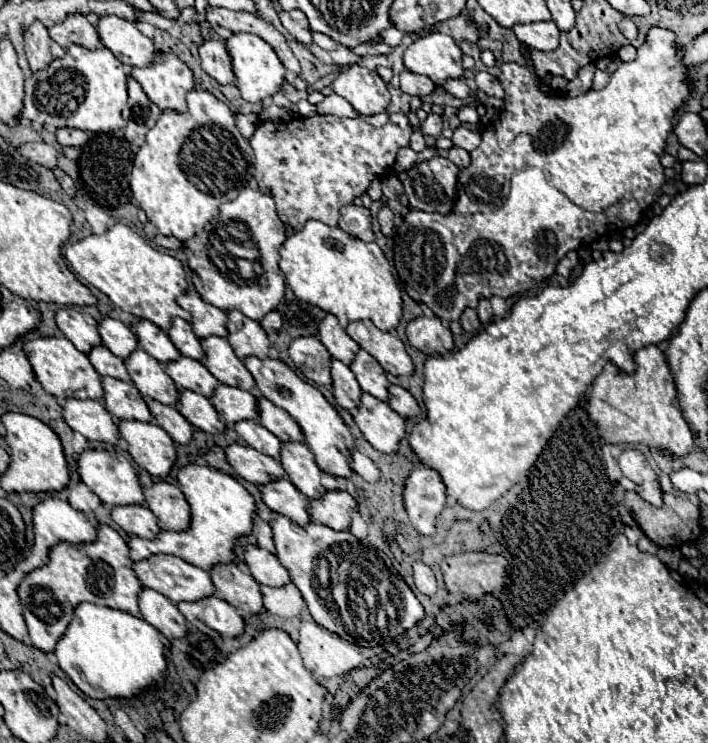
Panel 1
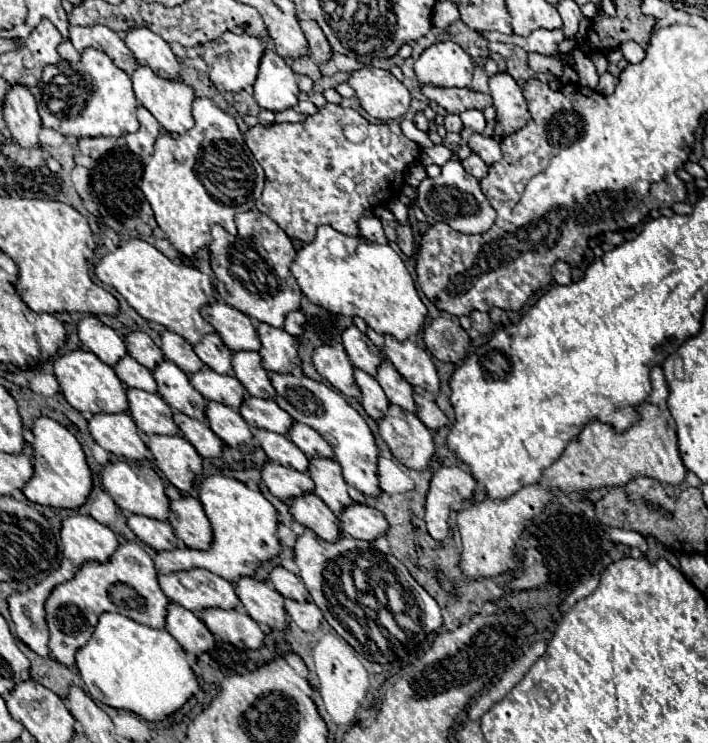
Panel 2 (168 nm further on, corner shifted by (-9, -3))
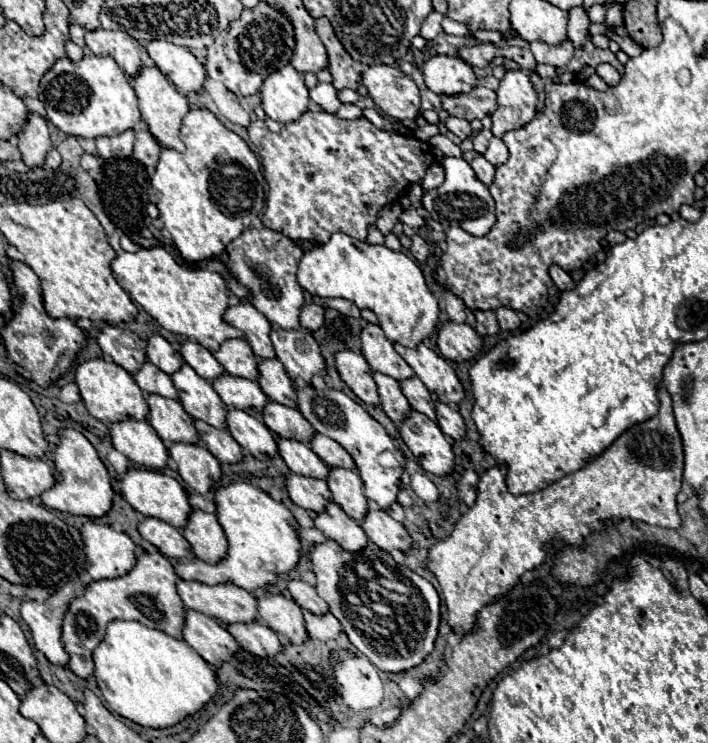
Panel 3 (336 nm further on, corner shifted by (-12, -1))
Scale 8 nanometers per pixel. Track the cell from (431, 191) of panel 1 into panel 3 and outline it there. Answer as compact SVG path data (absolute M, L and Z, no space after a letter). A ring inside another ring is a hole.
M444 158L442 162L444 166L444 182L434 188L434 190L428 190L422 198L422 204L424 208L428 210L430 218L438 220L444 228L450 228L450 226L460 226L464 228L468 234L472 236L484 236L496 222L496 210L494 210L494 198L490 196L488 192L488 186L484 186L472 166L464 160L464 158Z

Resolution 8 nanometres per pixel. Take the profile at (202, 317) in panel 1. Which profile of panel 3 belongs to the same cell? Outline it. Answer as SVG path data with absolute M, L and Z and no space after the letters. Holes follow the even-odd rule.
M242 302L238 306L228 306L224 312L224 320L244 332L244 340L250 344L252 352L258 358L274 358L272 342L270 342L270 330L272 324L248 302Z

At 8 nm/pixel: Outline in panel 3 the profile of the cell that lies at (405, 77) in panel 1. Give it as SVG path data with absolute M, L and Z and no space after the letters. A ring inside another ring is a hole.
M476 86L472 88L472 92L466 94L442 96L442 106L444 110L448 110L450 116L481 120L496 110L496 92L483 86Z

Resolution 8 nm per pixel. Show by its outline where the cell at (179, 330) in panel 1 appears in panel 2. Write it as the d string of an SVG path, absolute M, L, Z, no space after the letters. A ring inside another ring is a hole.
M207 334L203 338L201 344L193 346L195 348L195 354L215 372L219 374L231 374L233 372L233 366L231 366L231 356L233 356L233 350L229 350L223 340L217 336L217 334Z

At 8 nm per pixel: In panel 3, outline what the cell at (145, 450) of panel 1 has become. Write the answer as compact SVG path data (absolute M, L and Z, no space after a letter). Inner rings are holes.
M174 442L170 444L168 452L170 458L176 462L182 480L200 494L206 494L222 476L218 460L202 444Z

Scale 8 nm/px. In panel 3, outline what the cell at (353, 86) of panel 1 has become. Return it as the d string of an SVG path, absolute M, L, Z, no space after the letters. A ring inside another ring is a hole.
M370 66L364 74L362 74L362 84L368 88L370 98L374 100L376 108L380 110L382 116L392 118L392 120L406 120L406 118L416 118L420 114L420 94L416 84L398 68L392 66Z

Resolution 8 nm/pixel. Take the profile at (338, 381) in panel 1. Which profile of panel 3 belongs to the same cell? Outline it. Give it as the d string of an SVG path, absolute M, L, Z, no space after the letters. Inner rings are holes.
M374 372L374 382L378 386L378 396L380 396L380 406L386 412L386 416L392 422L400 422L404 416L408 416L410 412L410 404L404 398L404 394L400 392L400 386L394 378Z

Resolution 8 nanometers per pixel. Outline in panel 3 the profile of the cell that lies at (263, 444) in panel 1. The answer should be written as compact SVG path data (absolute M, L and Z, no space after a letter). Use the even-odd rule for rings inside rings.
M276 436L276 444L290 472L322 478L322 480L328 476L328 466L306 444L298 440L290 440L290 438L280 438L280 436Z

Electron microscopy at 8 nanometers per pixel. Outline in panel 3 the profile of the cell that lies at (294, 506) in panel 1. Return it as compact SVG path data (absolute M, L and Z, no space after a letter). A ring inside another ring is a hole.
M334 502L326 504L324 512L316 514L312 520L320 532L324 532L328 538L336 540L342 548L348 548L348 552L358 552L368 542L362 528L358 526L358 522L352 520L350 516L346 516L346 512Z

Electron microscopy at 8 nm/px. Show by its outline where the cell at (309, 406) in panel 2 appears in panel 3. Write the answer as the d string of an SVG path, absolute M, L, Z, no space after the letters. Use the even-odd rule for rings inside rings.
M302 386L296 388L296 396L298 396L298 412L312 424L312 428L318 434L336 440L352 456L364 484L364 496L378 502L382 510L388 510L388 506L396 502L396 494L400 490L398 482L400 474L404 471L405 460L403 454L396 450L386 430L358 402L354 402L340 390L322 392L312 386Z

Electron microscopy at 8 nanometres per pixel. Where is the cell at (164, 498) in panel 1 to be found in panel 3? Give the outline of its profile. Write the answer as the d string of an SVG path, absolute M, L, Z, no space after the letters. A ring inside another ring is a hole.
M192 510L186 526L182 528L182 536L190 542L200 560L220 560L228 550L228 540L220 524L216 524L216 516L202 510Z

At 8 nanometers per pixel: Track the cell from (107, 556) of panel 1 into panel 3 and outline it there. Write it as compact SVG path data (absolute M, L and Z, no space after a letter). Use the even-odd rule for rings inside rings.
M142 552L138 554L134 568L126 576L88 584L84 594L76 596L68 604L62 624L62 644L70 656L68 668L80 678L86 678L94 672L92 650L104 638L106 624L110 620L136 620L174 638L182 638L182 622L186 608L176 592L176 580L178 576L172 572L172 562L164 554Z

